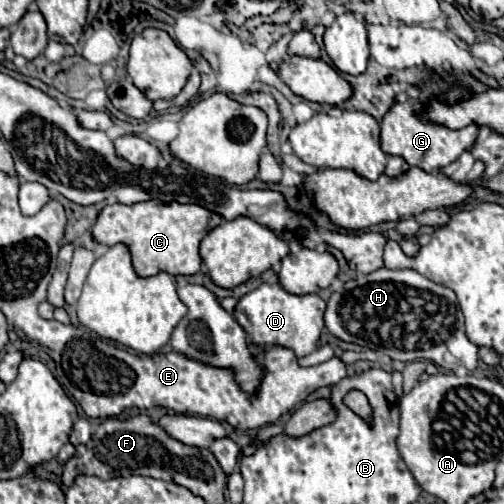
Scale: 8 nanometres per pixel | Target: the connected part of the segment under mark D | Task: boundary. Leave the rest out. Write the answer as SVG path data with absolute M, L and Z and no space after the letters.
M262 283L258 289L246 293L234 311L236 321L252 337L256 345L282 345L304 357L318 347L318 339L324 329L326 303L318 295L292 295L284 291L278 283Z

